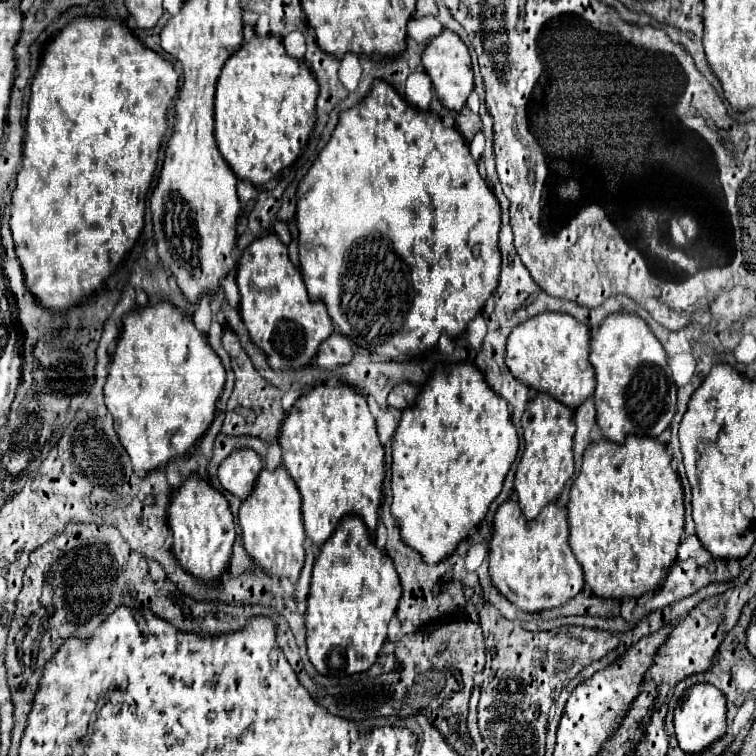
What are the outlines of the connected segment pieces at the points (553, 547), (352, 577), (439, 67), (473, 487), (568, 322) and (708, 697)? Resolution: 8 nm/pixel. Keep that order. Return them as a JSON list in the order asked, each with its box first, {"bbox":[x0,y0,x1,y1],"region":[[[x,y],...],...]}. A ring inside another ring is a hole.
[{"bbox":[490,500,584,612],"region":[[[506,500],[494,516],[490,540],[490,578],[500,594],[524,612],[542,612],[562,606],[584,588],[582,568],[568,544],[566,514],[556,502],[542,508],[538,518],[526,520],[518,502]]]},{"bbox":[304,516,402,676],"region":[[[344,516],[338,528],[334,530],[334,534],[320,548],[320,554],[312,570],[308,608],[304,614],[306,646],[312,666],[324,676],[346,676],[346,674],[366,672],[374,664],[388,636],[388,622],[396,612],[400,594],[402,594],[400,578],[396,574],[390,556],[384,550],[376,548],[360,516]]]},{"bbox":[422,30,474,110],"region":[[[442,30],[422,52],[422,64],[426,68],[426,74],[432,80],[434,92],[440,98],[440,102],[450,110],[460,110],[466,104],[466,98],[474,86],[472,80],[472,64],[470,64],[470,52],[466,44],[460,40],[460,36],[452,30]]]},{"bbox":[390,360,518,564],"region":[[[468,360],[458,362],[458,364],[442,364],[442,366],[438,366],[430,374],[426,384],[420,388],[420,394],[418,394],[416,402],[402,410],[402,418],[400,418],[396,434],[392,438],[392,460],[394,460],[392,462],[392,494],[394,494],[394,498],[392,498],[390,512],[392,512],[394,520],[398,522],[398,528],[402,532],[402,540],[406,540],[406,544],[410,544],[422,558],[426,558],[428,564],[436,564],[440,558],[444,560],[458,546],[458,542],[462,542],[468,536],[468,532],[482,522],[482,518],[488,512],[488,506],[500,494],[502,482],[504,482],[504,478],[506,478],[516,454],[518,454],[518,432],[516,432],[516,428],[512,424],[508,404],[506,404],[506,400],[502,400],[502,396],[494,394],[494,390],[482,378],[482,372],[478,372],[478,368],[474,368],[474,364],[470,364]]]},{"bbox":[506,314,596,408],"region":[[[536,314],[510,332],[506,346],[506,366],[526,386],[548,392],[568,408],[576,408],[582,404],[582,400],[592,396],[596,388],[594,368],[588,360],[588,346],[590,328],[576,318],[570,318],[570,314]]]},{"bbox":[674,684,726,752],"region":[[[696,684],[688,688],[682,704],[674,710],[674,730],[678,738],[678,746],[688,752],[702,752],[714,740],[718,740],[726,730],[726,698],[712,684]]]}]

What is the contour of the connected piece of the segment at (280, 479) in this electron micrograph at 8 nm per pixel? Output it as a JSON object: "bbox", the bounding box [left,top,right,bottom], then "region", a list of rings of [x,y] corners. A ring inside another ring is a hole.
{"bbox":[240,466,304,580],"region":[[[278,466],[276,470],[262,470],[252,492],[242,500],[240,506],[240,528],[242,544],[252,560],[256,560],[268,574],[280,578],[298,580],[304,566],[304,524],[302,524],[302,500],[294,480],[288,472]]]}

